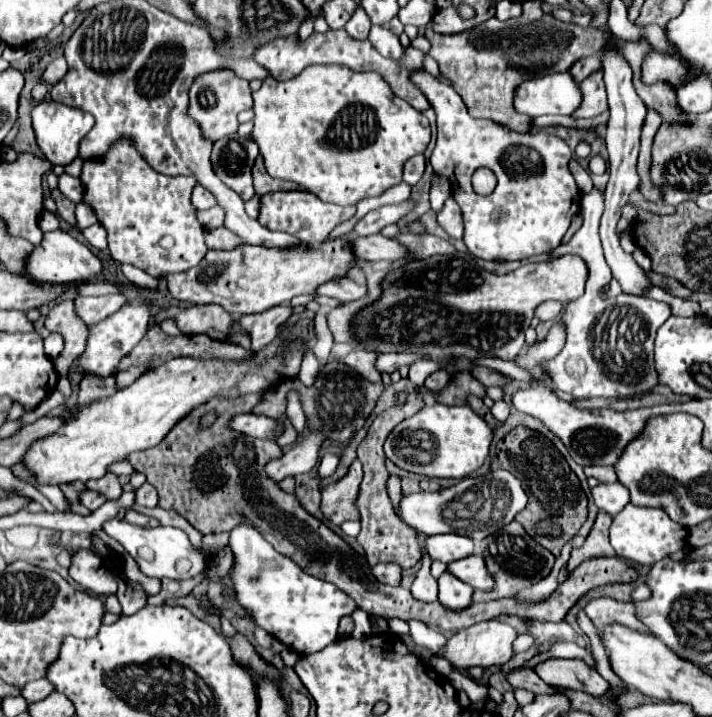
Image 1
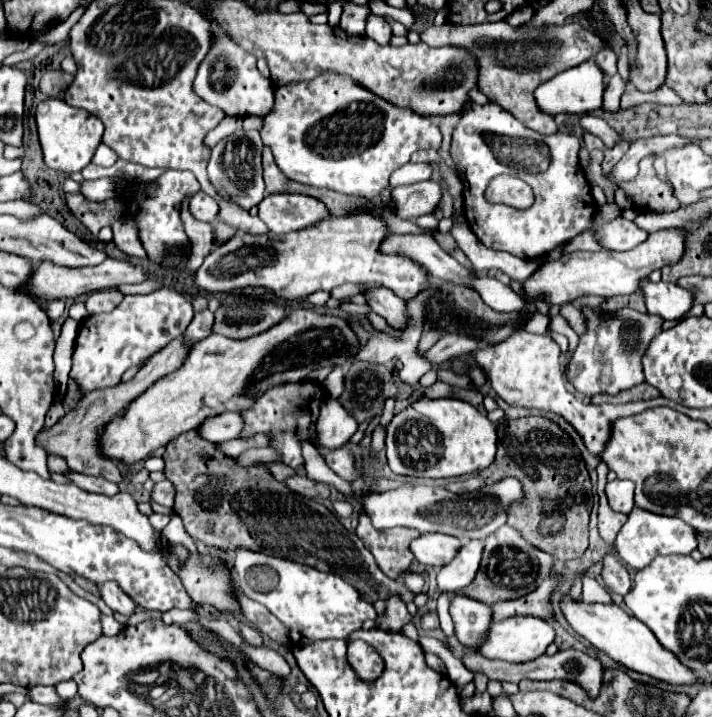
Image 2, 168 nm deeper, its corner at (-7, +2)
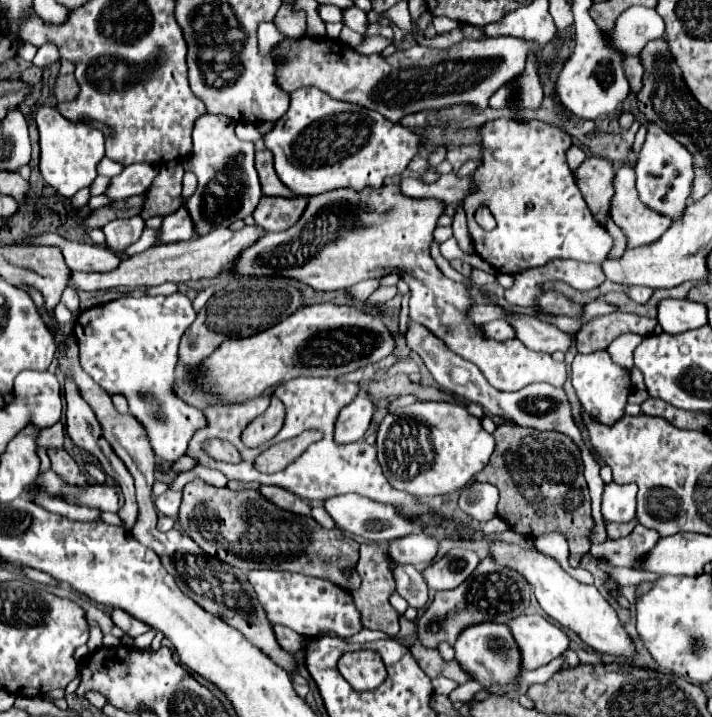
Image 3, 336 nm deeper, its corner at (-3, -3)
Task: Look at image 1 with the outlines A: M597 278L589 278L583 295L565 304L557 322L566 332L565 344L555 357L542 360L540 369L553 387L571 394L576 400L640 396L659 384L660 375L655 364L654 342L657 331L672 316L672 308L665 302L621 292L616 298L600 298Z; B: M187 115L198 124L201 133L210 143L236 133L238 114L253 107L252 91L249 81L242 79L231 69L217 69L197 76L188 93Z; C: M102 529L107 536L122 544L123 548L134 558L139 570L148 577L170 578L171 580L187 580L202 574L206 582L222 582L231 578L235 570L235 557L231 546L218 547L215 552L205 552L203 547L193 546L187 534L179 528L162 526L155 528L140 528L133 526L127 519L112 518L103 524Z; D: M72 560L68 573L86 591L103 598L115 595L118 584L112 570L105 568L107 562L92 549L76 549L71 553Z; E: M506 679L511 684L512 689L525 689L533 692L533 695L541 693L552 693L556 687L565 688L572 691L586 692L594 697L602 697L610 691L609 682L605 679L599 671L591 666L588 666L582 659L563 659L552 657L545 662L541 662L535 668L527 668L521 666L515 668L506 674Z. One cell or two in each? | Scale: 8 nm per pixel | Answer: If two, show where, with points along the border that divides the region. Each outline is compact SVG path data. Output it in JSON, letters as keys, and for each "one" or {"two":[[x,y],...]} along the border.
{"A":"one","B":"one","C":"one","D":"one","E":{"two":[[534,669],[548,685],[554,688]]}}

